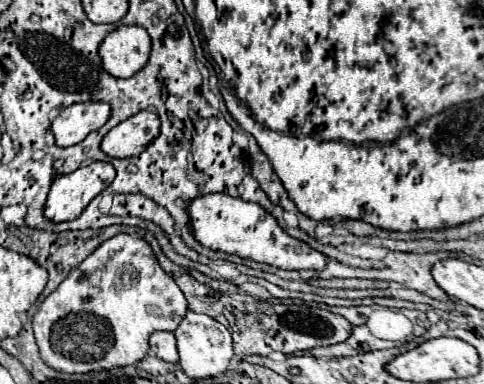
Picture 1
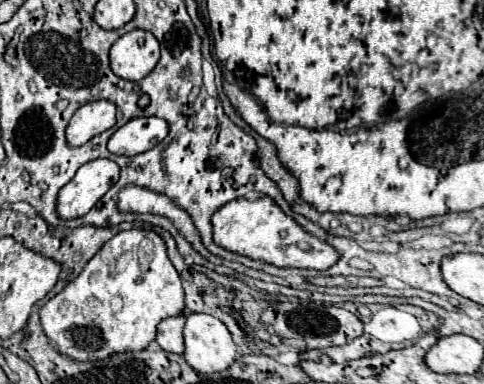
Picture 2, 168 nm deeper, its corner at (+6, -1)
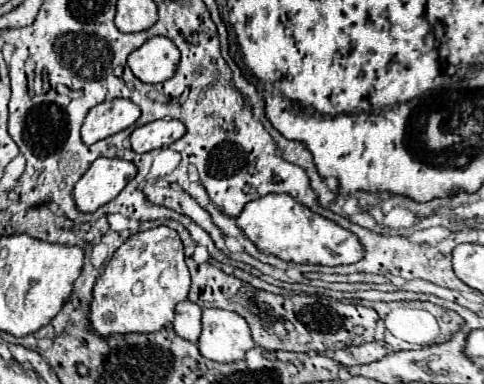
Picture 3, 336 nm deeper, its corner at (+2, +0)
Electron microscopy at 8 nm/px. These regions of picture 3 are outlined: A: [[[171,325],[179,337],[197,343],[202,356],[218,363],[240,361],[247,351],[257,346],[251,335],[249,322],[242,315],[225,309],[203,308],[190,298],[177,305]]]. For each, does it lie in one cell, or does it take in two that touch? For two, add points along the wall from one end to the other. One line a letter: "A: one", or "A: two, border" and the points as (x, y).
A: two, border (203, 308), (200, 318), (201, 332), (198, 340), (195, 342)

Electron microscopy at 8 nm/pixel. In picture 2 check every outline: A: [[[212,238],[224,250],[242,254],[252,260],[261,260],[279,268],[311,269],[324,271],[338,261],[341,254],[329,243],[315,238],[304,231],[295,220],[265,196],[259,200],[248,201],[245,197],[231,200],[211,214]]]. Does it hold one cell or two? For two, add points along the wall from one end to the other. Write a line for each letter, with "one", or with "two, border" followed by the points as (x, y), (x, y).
A: one

